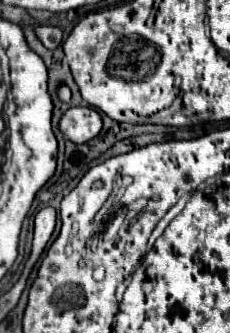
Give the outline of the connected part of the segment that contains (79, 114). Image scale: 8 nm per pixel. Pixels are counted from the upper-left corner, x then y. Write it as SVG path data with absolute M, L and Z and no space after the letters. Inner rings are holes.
M75 106L69 108L61 120L59 120L59 130L63 136L75 144L85 144L91 138L95 138L101 130L101 116L93 108L83 108Z

